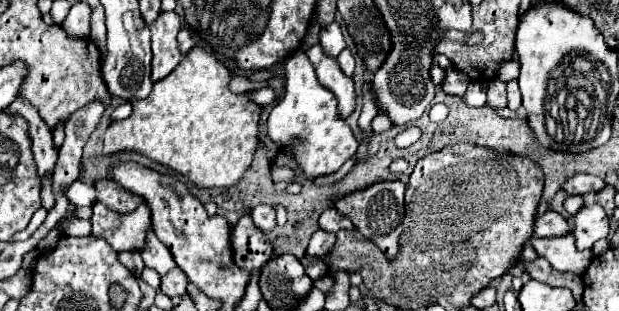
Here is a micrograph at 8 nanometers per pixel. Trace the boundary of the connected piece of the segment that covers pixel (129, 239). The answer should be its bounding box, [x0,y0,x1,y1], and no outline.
[93,202,151,252]

